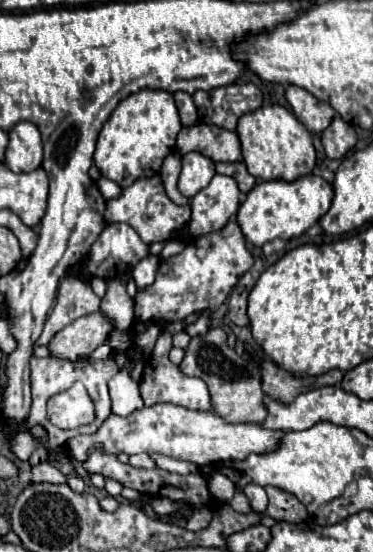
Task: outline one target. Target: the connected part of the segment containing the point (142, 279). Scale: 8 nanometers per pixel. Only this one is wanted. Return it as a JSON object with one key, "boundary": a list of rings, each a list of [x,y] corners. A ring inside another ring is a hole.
{"boundary":[[[143,259],[133,267],[133,279],[135,279],[135,285],[137,285],[139,291],[143,291],[149,285],[153,285],[157,269],[159,269],[159,263],[161,263],[159,259]]]}

